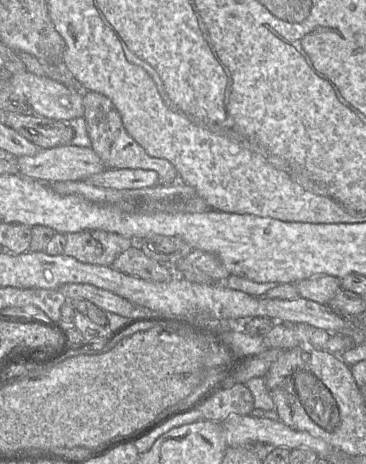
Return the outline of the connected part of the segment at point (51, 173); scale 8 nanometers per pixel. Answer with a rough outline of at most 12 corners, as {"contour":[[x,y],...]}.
{"contour":[[63,145],[18,157],[19,173],[79,181],[106,170],[91,147]]}

